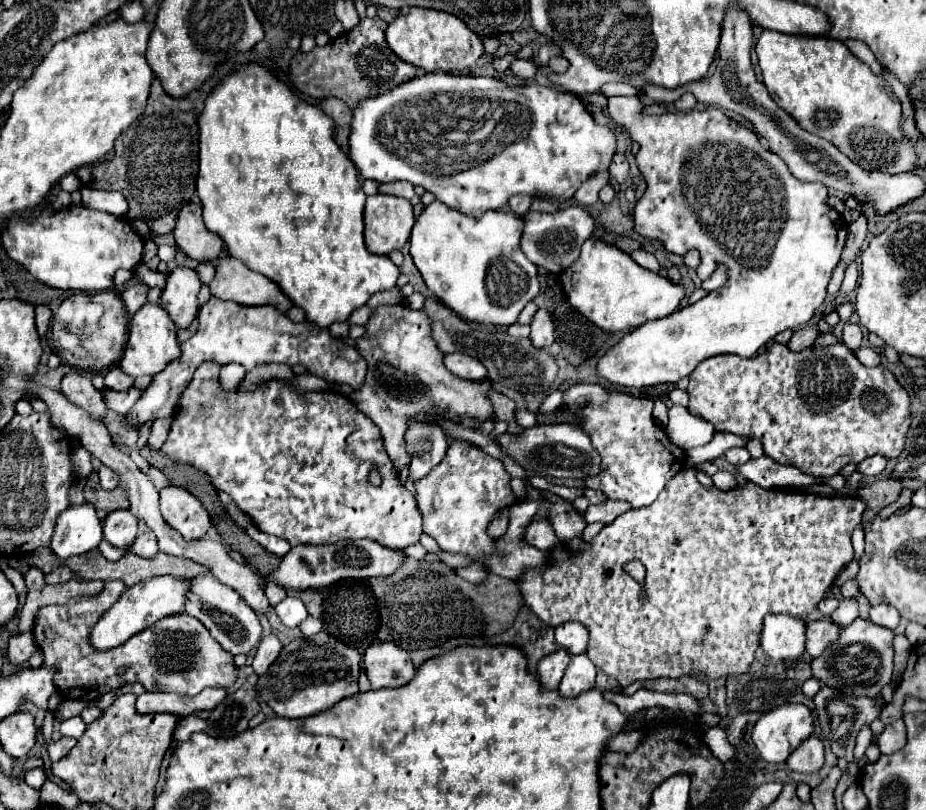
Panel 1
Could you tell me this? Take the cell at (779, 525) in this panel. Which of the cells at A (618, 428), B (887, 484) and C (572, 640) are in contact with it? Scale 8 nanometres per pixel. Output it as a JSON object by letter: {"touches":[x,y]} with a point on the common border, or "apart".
{"A":{"touches":[660,491]},"B":{"touches":[865,505]},"C":{"touches":[583,625]}}

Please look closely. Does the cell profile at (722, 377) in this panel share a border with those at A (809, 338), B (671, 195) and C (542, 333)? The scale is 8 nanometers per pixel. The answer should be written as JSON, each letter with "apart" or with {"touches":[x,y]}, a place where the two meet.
{"A":{"touches":[800,349]},"B":{"touches":[726,353]},"C":"apart"}

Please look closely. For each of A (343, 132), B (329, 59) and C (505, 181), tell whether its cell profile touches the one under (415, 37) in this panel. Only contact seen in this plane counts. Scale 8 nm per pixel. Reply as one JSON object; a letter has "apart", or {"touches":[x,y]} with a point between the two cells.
{"A":"apart","B":{"touches":[395,53]},"C":{"touches":[447,72]}}

